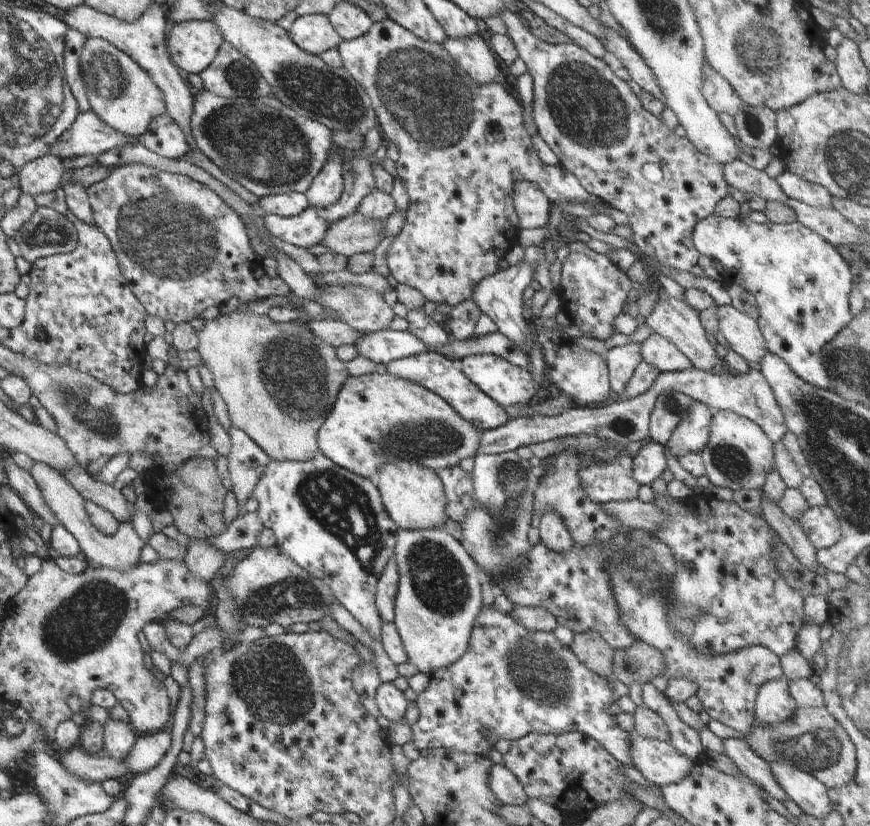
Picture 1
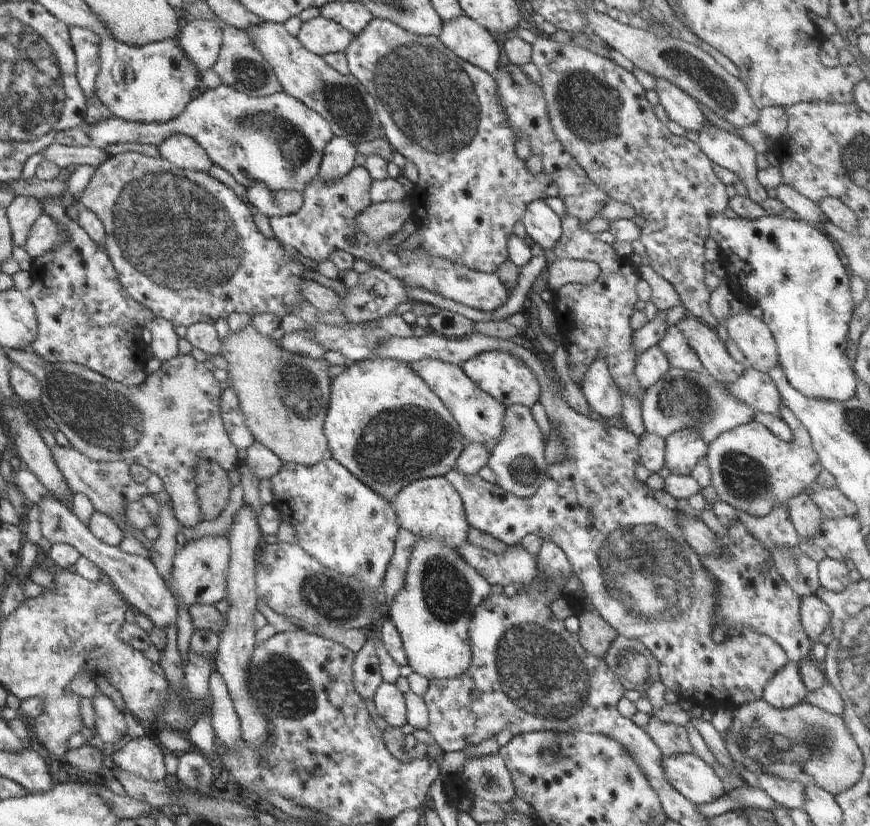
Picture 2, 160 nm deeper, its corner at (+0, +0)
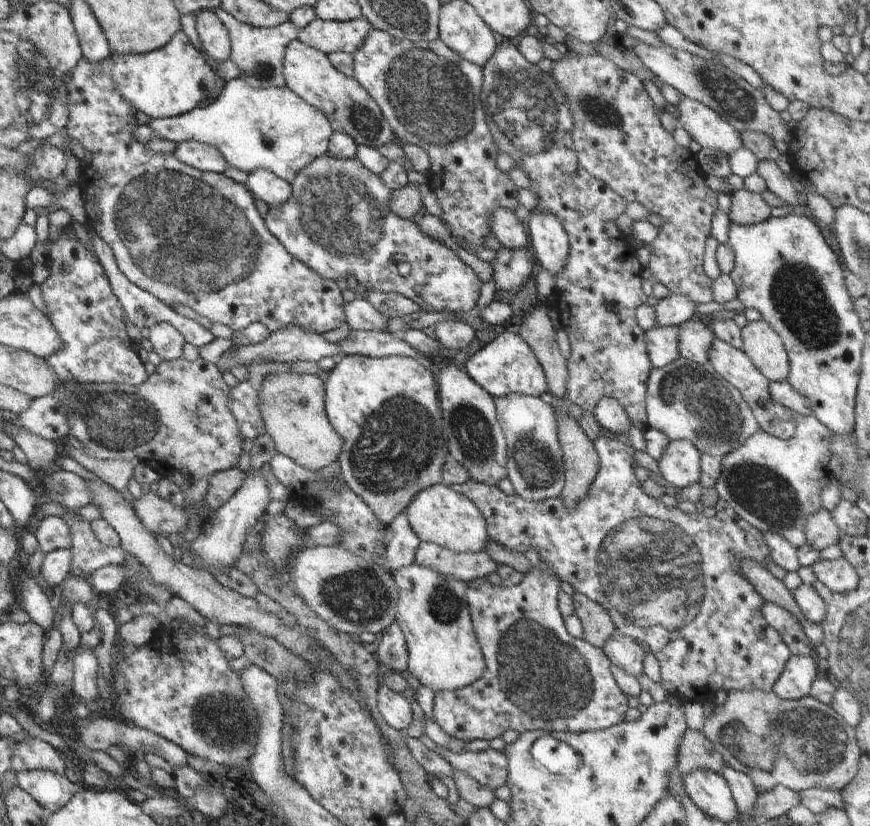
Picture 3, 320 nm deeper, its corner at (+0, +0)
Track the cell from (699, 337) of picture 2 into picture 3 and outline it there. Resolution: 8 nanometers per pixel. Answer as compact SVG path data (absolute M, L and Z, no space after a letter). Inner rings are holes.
M716 337L711 342L708 354L709 362L714 370L739 390L742 398L750 406L762 431L779 439L789 439L794 436L797 426L793 412L788 407L774 402L769 391L769 380L752 364L743 350L737 349Z

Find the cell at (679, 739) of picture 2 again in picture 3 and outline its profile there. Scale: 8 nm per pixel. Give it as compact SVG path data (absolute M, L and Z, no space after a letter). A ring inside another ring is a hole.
M686 729L678 747L677 758L677 769L682 775L692 771L712 771L721 775L725 762L702 731Z

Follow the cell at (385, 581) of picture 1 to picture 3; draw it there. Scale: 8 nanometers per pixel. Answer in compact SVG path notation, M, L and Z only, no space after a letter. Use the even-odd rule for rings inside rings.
M405 512L396 516L387 528L388 538L381 562L392 573L415 562L421 540L412 530Z

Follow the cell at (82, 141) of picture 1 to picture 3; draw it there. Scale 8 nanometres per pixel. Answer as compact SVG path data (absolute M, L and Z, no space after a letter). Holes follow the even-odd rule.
M242 77L226 82L220 97L206 108L197 106L190 112L172 118L152 119L146 125L164 141L169 140L175 143L198 141L215 146L230 167L238 168L248 174L256 169L270 170L290 186L296 173L300 173L309 162L328 152L327 144L334 131L330 121L321 110L308 104L286 85L255 89L245 83Z

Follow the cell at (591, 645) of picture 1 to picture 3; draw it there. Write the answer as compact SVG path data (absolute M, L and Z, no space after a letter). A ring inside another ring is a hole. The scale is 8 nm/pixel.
M574 591L571 597L575 606L575 615L583 626L582 640L602 649L608 639L618 634L616 625L606 609L584 593Z

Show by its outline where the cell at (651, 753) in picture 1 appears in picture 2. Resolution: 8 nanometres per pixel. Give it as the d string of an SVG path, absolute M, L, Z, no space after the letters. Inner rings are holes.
M694 753L662 759L667 781L695 805L708 804L727 792L727 786L708 763Z

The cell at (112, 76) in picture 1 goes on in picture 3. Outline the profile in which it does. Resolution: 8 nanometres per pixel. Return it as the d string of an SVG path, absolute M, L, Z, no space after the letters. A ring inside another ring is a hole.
M182 29L161 49L141 55L111 53L110 58L115 89L136 111L140 110L152 119L172 118L194 110L212 94L216 86L218 73L214 65L194 49Z

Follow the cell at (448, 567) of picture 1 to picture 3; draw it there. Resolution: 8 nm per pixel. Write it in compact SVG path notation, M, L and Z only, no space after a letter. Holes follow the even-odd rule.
M416 563L395 570L391 575L399 594L395 622L403 632L407 644L409 652L407 669L411 672L411 676L415 676L421 685L428 687L435 694L440 691L463 689L476 682L484 674L486 665L466 602L467 582L450 575L438 574L430 567Z

